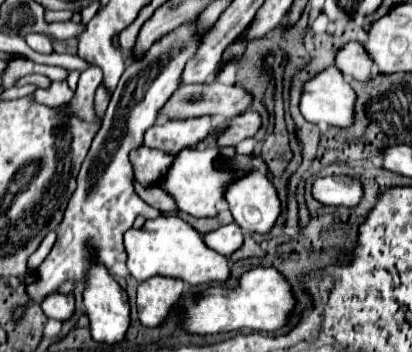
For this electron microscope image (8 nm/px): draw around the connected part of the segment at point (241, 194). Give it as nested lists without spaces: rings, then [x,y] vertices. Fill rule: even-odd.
[[[251,171],[227,189],[227,205],[245,233],[267,235],[281,215],[277,189],[259,171]]]

